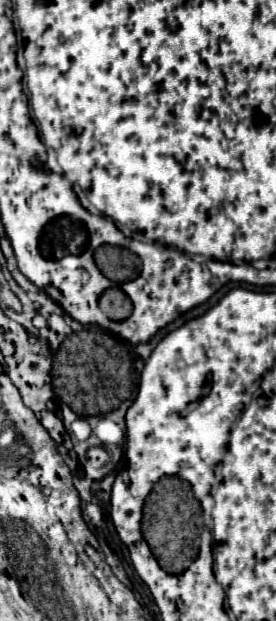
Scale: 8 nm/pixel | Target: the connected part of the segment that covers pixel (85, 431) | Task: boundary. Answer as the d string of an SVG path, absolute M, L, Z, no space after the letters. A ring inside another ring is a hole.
M77 418L73 424L71 424L71 432L75 434L77 440L87 440L91 436L91 426L85 418Z

